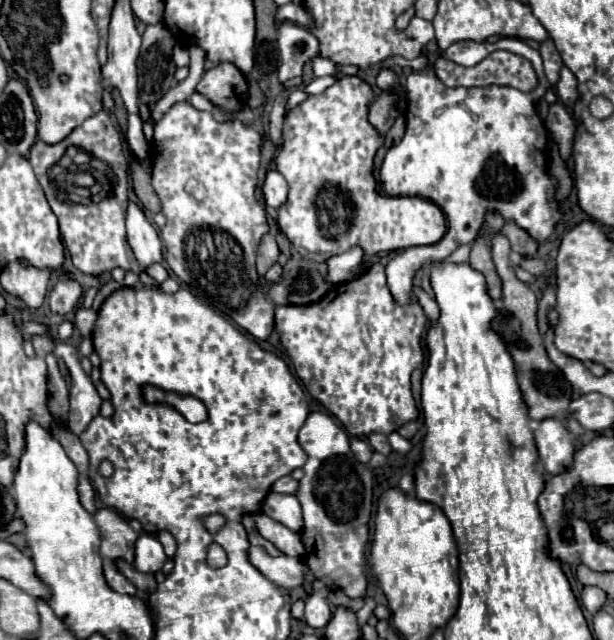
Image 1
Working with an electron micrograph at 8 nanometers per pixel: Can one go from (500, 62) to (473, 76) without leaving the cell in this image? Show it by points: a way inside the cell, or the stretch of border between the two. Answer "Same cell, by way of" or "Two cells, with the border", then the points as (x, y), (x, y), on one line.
Same cell, by way of (486, 63)

